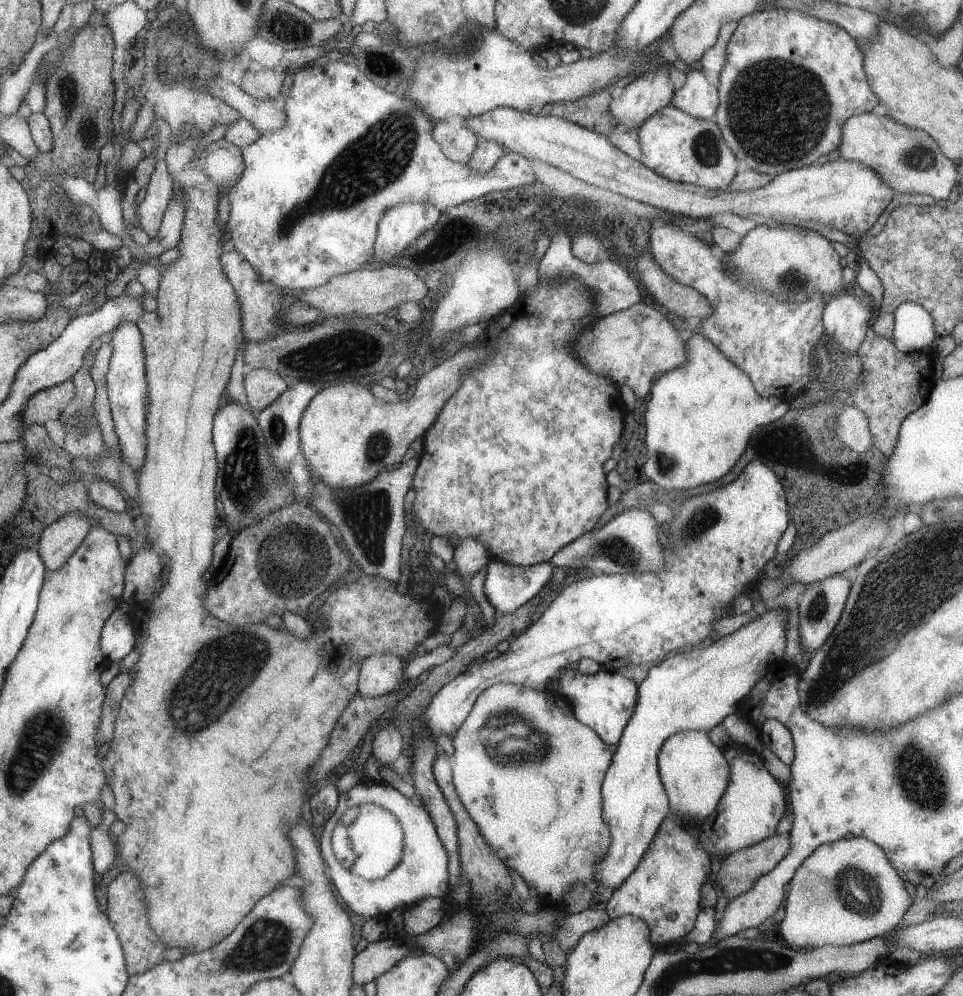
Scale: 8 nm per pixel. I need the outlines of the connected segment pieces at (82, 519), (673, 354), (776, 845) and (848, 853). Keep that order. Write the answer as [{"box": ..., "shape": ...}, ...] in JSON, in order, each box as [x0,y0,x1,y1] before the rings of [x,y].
[{"box":[39,510,92,572],"shape":[[[74,510],[44,529],[39,540],[39,549],[48,572],[61,570],[77,552],[77,548],[91,532],[89,520],[92,519]]]},{"box":[573,301,687,398],"shape":[[[638,301],[625,310],[599,317],[589,330],[573,338],[573,352],[587,370],[611,379],[620,389],[629,386],[636,398],[650,394],[653,378],[685,364],[687,351],[685,341],[679,338],[671,322],[663,318],[653,306]]]},{"box":[713,834,789,900],"shape":[[[788,834],[771,835],[746,849],[737,850],[729,854],[725,860],[720,861],[717,876],[713,878],[713,886],[719,887],[726,900],[733,900],[739,894],[747,892],[760,876],[767,874],[774,866],[777,866],[777,862],[787,852],[789,852]]]},{"box":[777,837,913,949],"shape":[[[852,837],[823,843],[795,869],[794,876],[788,881],[784,916],[779,921],[777,932],[789,947],[800,949],[805,946],[814,949],[821,945],[849,946],[879,937],[898,926],[913,902],[903,881],[897,876],[882,847],[870,840]]]}]

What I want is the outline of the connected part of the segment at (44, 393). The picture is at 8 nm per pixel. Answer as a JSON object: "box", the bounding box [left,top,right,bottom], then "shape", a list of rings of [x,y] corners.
{"box":[23,378,77,428],"shape":[[[73,378],[37,392],[33,398],[29,398],[29,404],[23,412],[23,428],[29,428],[33,424],[47,424],[49,420],[61,420],[75,396],[77,386]]]}

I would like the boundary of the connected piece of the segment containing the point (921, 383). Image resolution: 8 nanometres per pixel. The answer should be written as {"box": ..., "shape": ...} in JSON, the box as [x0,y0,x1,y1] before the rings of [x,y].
{"box":[846,328,935,457],"shape":[[[867,328],[856,353],[862,364],[861,376],[857,388],[846,397],[847,402],[865,414],[872,445],[881,452],[881,457],[891,456],[902,422],[926,401],[930,390],[935,388],[933,358],[922,350],[901,354],[890,337],[879,336],[874,328]]]}

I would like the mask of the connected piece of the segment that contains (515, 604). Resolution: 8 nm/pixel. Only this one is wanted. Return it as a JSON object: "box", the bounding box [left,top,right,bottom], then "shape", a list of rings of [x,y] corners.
{"box":[483,560,553,614],"shape":[[[490,560],[483,580],[483,594],[495,610],[511,614],[529,601],[549,582],[553,567],[550,561],[529,566],[513,566]]]}

